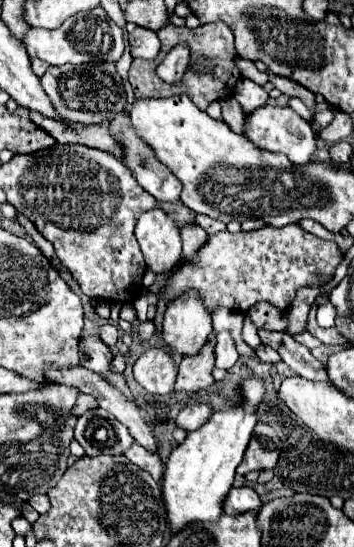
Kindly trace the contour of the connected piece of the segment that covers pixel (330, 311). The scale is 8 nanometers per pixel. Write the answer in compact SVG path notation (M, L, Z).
M327 302L327 304L321 304L317 308L316 320L319 322L319 326L323 328L331 328L335 324L335 308Z

